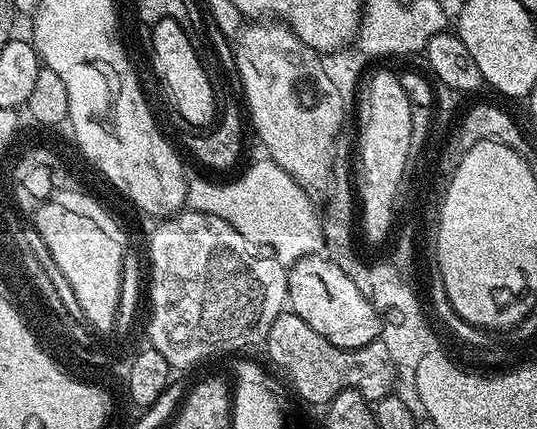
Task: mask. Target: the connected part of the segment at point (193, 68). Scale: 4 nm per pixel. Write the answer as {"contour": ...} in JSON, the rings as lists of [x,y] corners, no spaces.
{"contour":[[[163,19],[151,24],[152,55],[156,58],[156,67],[168,86],[168,95],[172,98],[177,113],[192,126],[192,129],[204,129],[217,118],[218,106],[210,78],[206,77],[206,71],[196,52],[196,43],[188,36],[188,29],[176,19]]]}

